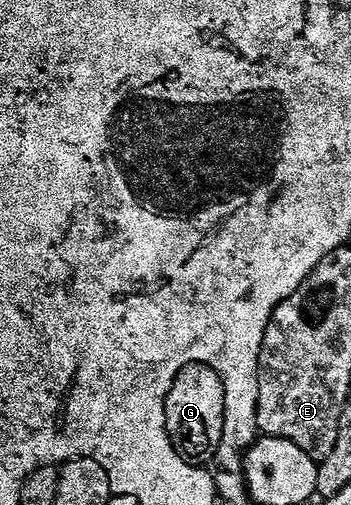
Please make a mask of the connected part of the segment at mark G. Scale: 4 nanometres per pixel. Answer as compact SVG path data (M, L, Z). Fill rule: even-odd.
M192 363L177 372L175 381L171 385L171 393L167 393L165 412L167 413L167 433L175 445L175 449L186 461L201 465L212 460L219 449L220 439L227 435L224 429L225 386L215 369L206 363Z

